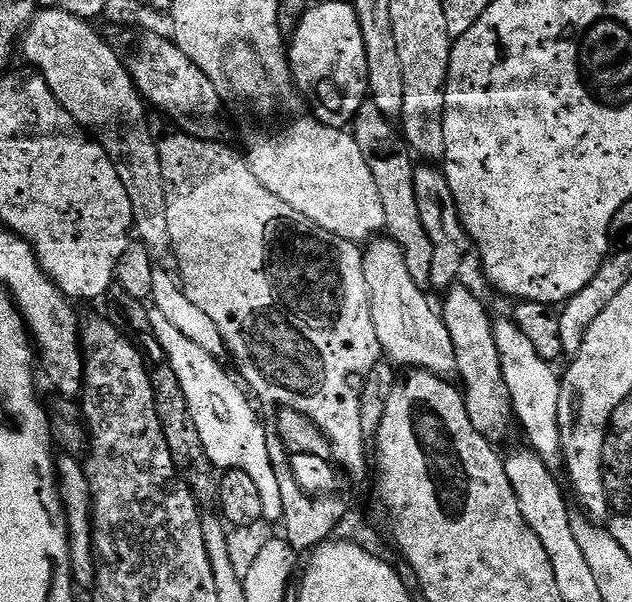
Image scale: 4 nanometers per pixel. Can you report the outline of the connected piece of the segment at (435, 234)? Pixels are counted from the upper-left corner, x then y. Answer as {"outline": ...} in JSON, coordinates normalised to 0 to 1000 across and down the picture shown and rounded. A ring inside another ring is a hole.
{"outline":[[[658,274],[653,319],[660,319],[660,346],[666,350],[666,372],[672,372],[672,392],[679,392],[679,405],[685,412],[679,444],[679,475],[680,480],[695,482],[693,485],[706,485],[728,467],[726,453],[733,449],[733,427],[737,425],[739,415],[742,422],[739,380],[733,377],[707,294],[693,274]]]}

